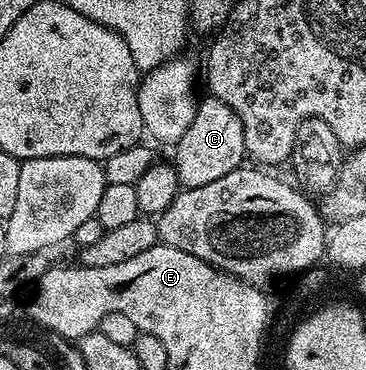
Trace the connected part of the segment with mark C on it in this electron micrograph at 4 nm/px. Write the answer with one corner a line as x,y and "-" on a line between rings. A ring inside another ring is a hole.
205,96
197,104
194,122
190,123
182,138
174,146
172,164
176,169
181,186
185,189
205,186
222,175
239,168
246,157
245,131
242,121
226,103
216,97

